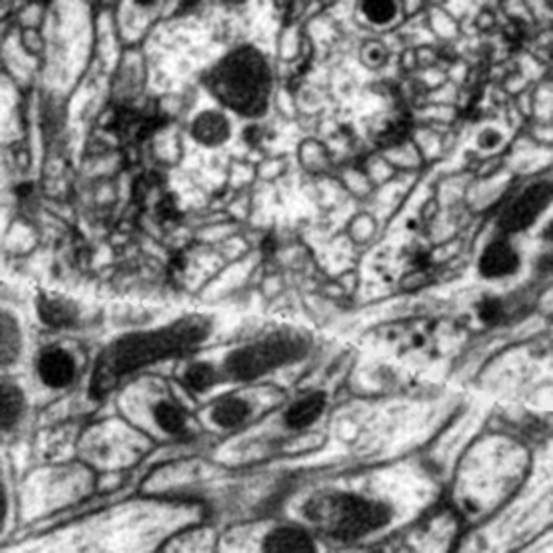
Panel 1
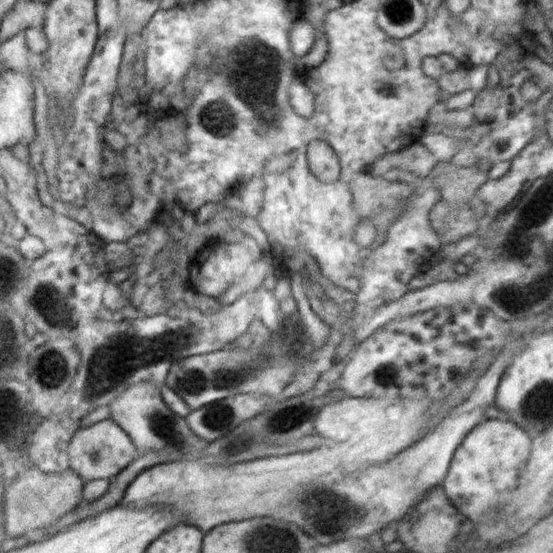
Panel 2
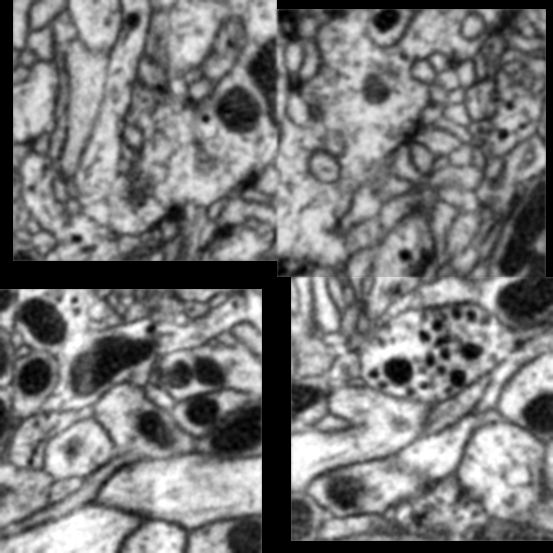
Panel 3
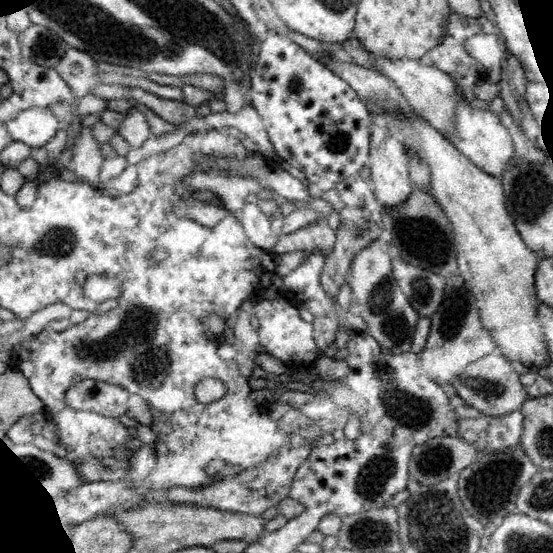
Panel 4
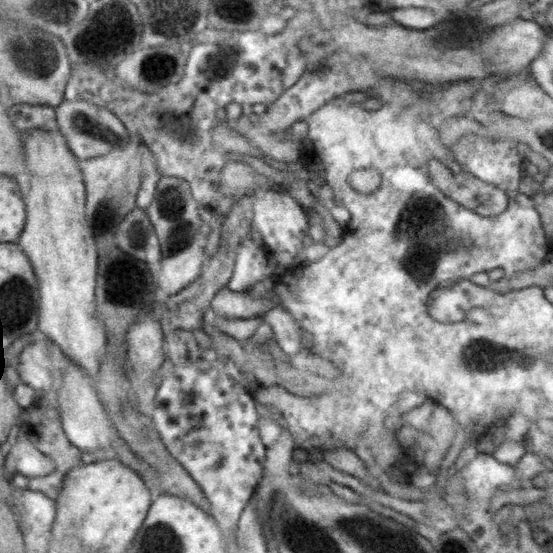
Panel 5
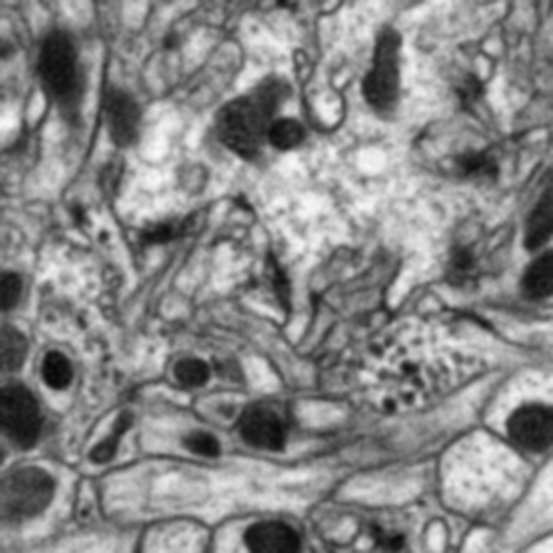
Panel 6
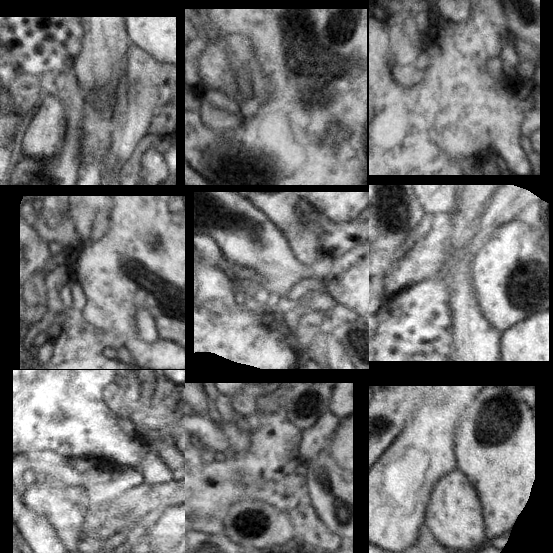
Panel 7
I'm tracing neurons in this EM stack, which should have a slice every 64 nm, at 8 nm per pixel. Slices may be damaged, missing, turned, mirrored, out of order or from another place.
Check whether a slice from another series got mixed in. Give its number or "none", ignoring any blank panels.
none

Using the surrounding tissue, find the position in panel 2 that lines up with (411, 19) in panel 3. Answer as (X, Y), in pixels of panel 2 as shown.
(425, 14)

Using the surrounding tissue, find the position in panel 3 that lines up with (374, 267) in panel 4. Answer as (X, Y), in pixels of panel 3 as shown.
(241, 375)

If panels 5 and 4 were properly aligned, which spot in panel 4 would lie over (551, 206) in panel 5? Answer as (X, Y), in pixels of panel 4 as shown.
(21, 401)

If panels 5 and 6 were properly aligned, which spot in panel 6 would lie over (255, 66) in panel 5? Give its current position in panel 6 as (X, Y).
(65, 273)

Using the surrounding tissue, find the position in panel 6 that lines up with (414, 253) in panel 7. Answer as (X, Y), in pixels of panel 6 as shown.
(516, 314)

